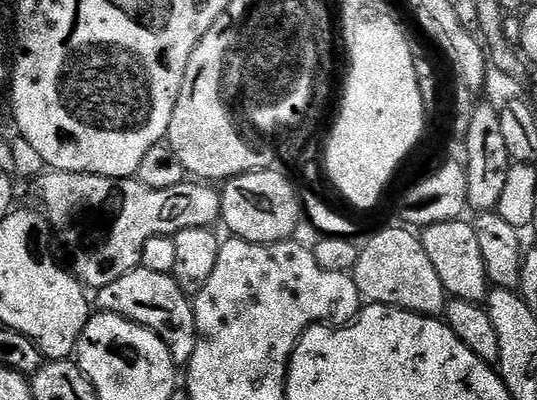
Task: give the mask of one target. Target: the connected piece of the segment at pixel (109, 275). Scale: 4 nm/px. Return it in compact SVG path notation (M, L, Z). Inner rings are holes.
M56 170L47 172L47 175L39 182L39 198L43 201L41 207L42 213L45 215L46 221L53 229L59 233L61 241L67 245L67 254L71 258L75 258L75 266L73 265L73 273L84 287L98 288L105 284L113 284L113 280L117 280L121 276L125 276L130 270L138 270L141 266L141 252L145 248L145 240L153 240L157 236L172 237L177 232L181 232L185 228L205 228L206 226L214 227L221 218L221 200L219 199L220 191L214 185L208 184L202 180L185 180L181 184L173 184L173 188L149 188L145 184L139 182L138 177L129 178L106 178L105 176L97 176L96 174L70 174L64 170Z

